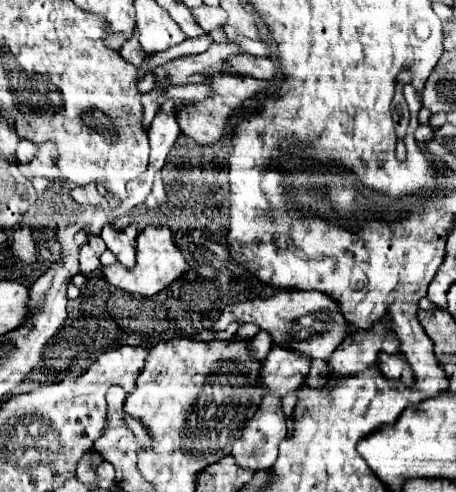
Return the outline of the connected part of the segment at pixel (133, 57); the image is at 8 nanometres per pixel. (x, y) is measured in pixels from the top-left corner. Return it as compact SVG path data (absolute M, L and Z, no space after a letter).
M133 29L133 35L131 35L131 39L127 39L125 43L123 43L123 47L119 49L119 53L129 61L129 63L133 63L133 65L141 65L141 59L143 59L143 49L141 49L141 45L139 45L139 41L137 41L137 29Z

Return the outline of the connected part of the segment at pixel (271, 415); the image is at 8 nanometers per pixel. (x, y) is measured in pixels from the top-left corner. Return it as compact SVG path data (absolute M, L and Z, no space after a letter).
M265 395L255 417L251 417L247 425L247 433L233 445L231 453L241 467L265 469L275 463L277 447L285 435L287 427L281 397Z

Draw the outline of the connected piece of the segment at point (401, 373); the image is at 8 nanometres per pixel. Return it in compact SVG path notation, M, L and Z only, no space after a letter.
M379 353L379 361L377 361L377 369L383 373L385 379L391 381L401 381L409 387L415 385L415 377L411 371L411 365L407 365L409 361L405 361L401 357L401 353L395 355L387 355L387 353Z

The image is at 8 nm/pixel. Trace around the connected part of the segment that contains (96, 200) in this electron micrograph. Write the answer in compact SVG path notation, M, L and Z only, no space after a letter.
M95 183L83 187L77 187L71 193L73 199L81 205L91 204L101 207L104 211L109 210L109 205L106 198L101 195Z

